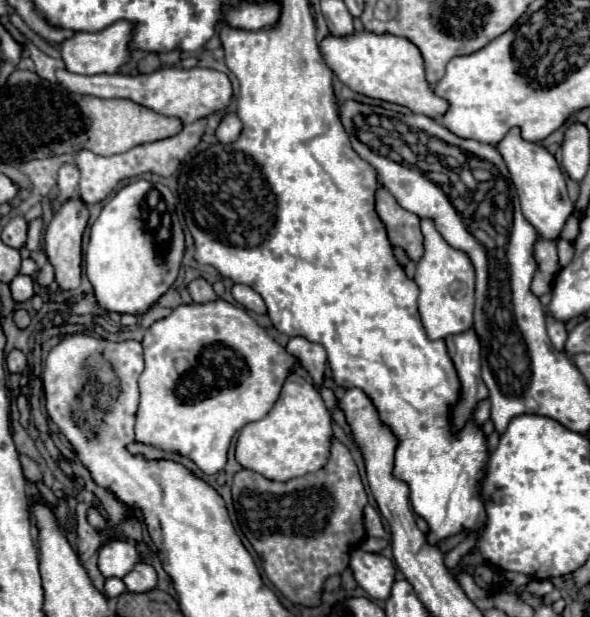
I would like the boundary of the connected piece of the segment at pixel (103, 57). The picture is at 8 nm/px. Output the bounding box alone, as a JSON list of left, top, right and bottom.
[62,20,130,74]

